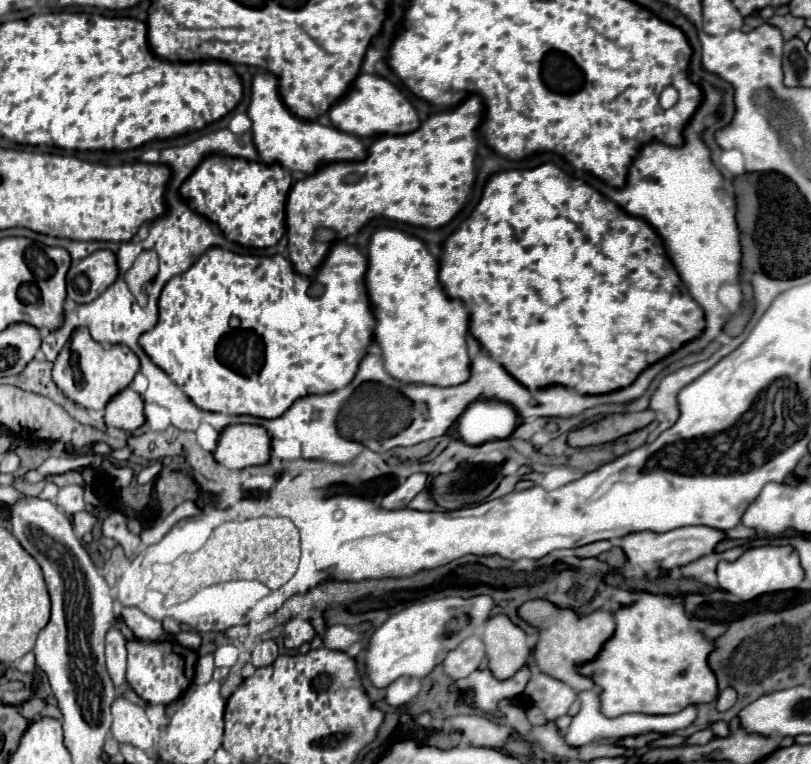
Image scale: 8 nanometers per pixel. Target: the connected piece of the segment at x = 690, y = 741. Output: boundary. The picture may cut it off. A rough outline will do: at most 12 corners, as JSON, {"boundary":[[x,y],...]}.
{"boundary":[[710,729],[696,731],[686,739],[686,745],[704,745],[714,739]]}

